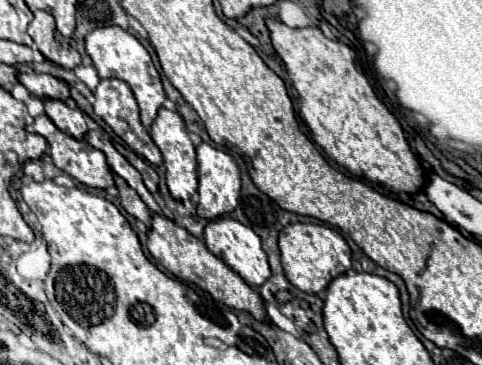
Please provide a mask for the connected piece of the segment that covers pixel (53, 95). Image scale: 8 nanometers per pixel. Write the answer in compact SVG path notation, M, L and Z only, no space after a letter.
M22 71L18 73L18 81L28 89L30 95L38 97L38 99L58 99L58 101L66 101L70 97L68 85L52 75L42 75L42 73L34 73L34 71Z

